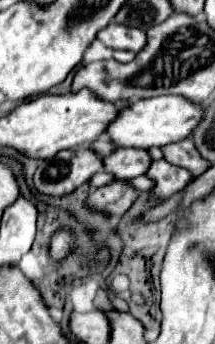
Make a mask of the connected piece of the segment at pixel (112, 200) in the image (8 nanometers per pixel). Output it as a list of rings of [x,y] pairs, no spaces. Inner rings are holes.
[[[113,180],[89,196],[89,206],[107,212],[111,218],[121,218],[137,200],[137,190],[127,180]]]

